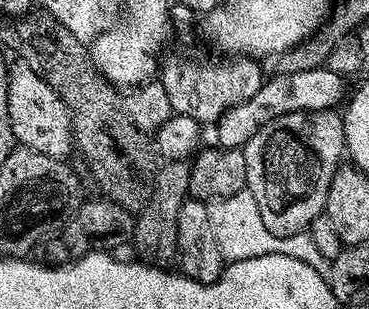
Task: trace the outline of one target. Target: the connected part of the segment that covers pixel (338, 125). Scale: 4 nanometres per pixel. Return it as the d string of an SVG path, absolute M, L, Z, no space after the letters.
M336 109L330 111L286 113L266 125L262 125L262 129L258 129L258 133L254 133L254 137L250 137L250 141L246 141L246 145L242 150L246 157L246 181L248 182L246 189L254 197L254 201L258 201L258 213L262 213L262 221L266 225L266 229L270 229L270 233L274 233L275 235L298 235L307 232L311 228L314 220L319 215L324 214L326 193L330 193L330 181L334 181L334 173L341 167L342 160L346 155L346 148L344 146L344 120L341 112Z

